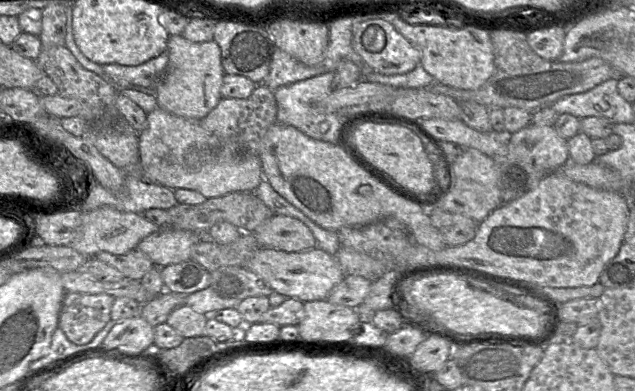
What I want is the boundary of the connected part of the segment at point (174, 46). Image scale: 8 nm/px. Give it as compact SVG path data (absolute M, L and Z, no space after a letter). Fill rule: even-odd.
M181 35L170 36L167 42L168 64L154 84L159 108L176 116L200 121L222 99L220 89L225 72L221 64L221 48L215 41L191 42Z

